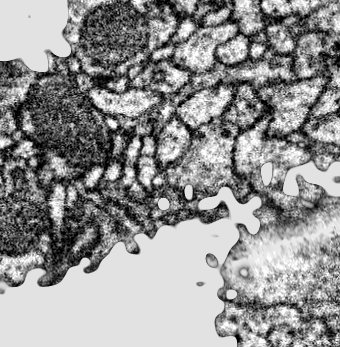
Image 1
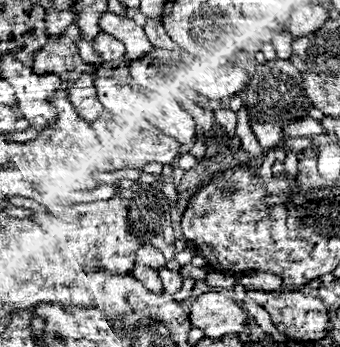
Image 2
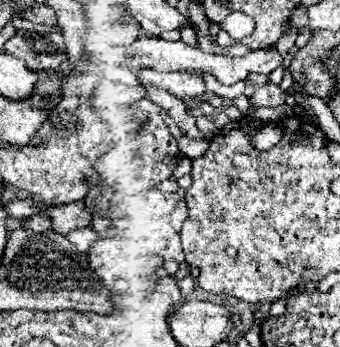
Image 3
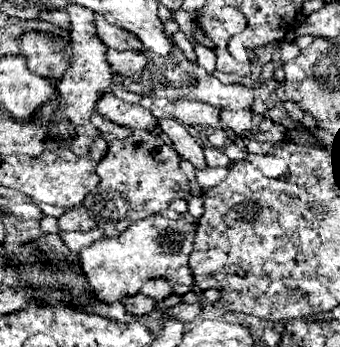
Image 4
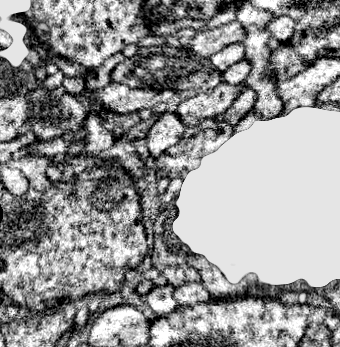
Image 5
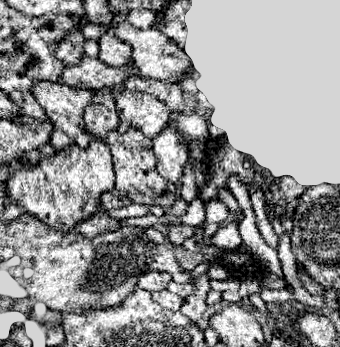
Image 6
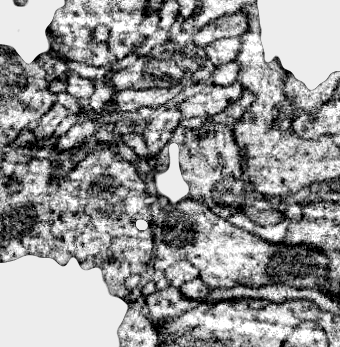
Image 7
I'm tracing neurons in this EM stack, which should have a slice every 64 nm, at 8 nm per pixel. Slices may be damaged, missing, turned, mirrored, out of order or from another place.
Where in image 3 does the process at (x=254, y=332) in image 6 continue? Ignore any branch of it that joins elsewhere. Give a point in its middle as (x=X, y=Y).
(x=199, y=325)

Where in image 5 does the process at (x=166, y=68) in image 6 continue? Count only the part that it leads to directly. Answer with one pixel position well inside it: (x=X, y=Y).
(x=209, y=41)

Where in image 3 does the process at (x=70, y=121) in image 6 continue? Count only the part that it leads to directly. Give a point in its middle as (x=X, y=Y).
(x=0, y=73)

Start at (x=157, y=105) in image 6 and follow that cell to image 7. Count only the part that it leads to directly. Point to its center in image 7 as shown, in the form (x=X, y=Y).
(x=214, y=99)

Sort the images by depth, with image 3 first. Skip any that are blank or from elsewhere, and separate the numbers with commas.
3, 4, 7, 5, 2, 1, 6

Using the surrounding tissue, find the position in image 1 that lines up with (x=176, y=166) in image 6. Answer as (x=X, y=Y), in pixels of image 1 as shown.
(x=168, y=159)

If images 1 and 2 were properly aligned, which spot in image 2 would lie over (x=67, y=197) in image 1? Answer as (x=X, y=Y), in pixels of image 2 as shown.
(x=281, y=184)

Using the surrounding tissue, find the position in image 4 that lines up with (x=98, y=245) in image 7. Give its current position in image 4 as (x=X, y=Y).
(x=253, y=258)

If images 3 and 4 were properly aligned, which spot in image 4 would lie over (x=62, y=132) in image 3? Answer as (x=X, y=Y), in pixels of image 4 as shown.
(x=62, y=142)

